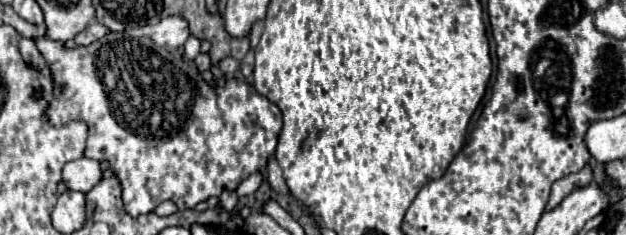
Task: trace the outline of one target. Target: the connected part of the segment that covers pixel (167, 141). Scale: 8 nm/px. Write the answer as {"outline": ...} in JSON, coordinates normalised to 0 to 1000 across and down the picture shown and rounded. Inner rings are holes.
{"outline":[[[270,68],[244,111],[174,136],[149,187],[123,196],[117,213],[78,162],[56,170],[62,221],[85,298],[85,349],[94,366],[91,417],[72,502],[139,519],[142,587],[136,664],[171,681],[177,698],[177,723],[196,791],[200,894],[212,928],[244,902],[260,851],[276,851],[286,894],[296,894],[337,834],[350,834],[359,800],[379,809],[388,740],[395,757],[401,732],[423,723],[427,681],[442,621],[449,468],[423,409],[411,400],[411,383],[395,349],[369,332],[359,366],[337,374],[327,340],[315,332],[318,306],[312,264],[296,238],[296,179],[302,153],[299,94],[292,77]],[[222,162],[232,179],[232,238],[225,230],[225,264]]]}

